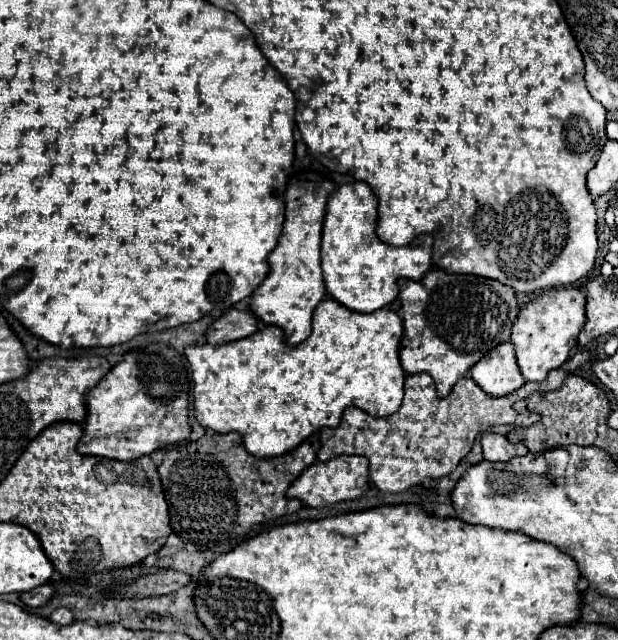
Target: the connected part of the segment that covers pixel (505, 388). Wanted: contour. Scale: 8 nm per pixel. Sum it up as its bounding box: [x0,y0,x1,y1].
[470,341,524,397]

